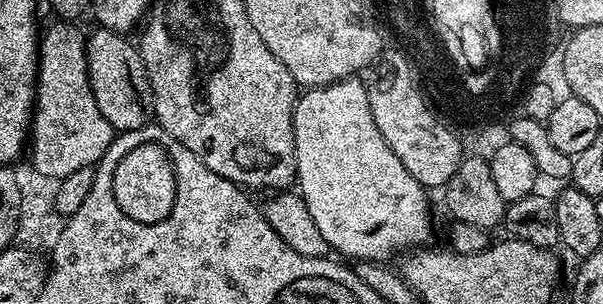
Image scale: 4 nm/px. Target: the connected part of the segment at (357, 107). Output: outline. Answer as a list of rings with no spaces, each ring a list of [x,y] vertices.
[[[356,76],[346,77],[344,81],[336,85],[321,85],[318,89],[305,89],[297,98],[297,106],[293,112],[293,134],[295,135],[295,155],[297,156],[297,176],[295,178],[296,188],[301,197],[307,203],[307,211],[311,211],[311,219],[315,219],[315,227],[327,239],[330,250],[346,253],[349,259],[359,261],[380,261],[382,263],[392,262],[396,253],[404,254],[406,251],[416,250],[418,247],[425,247],[430,244],[429,236],[433,233],[433,217],[429,214],[429,197],[426,186],[419,184],[409,174],[407,167],[399,163],[395,151],[387,147],[383,135],[379,135],[379,127],[375,127],[375,115],[371,115],[371,103],[369,102],[369,91],[366,82]]]

